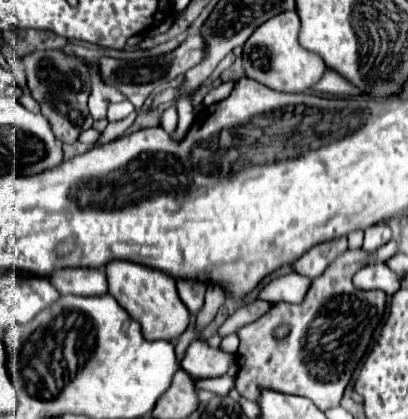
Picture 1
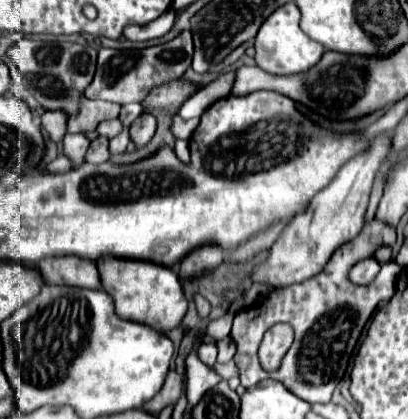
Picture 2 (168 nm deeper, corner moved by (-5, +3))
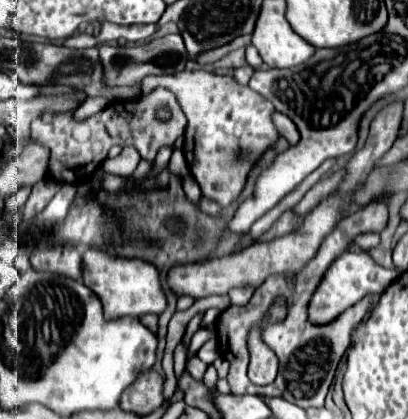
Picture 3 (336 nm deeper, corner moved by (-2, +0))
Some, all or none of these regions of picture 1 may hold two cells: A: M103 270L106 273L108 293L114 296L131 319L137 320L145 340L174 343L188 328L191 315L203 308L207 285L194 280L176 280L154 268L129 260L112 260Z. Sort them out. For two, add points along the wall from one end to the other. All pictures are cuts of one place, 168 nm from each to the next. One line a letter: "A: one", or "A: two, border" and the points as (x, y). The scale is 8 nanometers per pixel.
A: two, border (177, 281), (176, 290), (178, 296), (191, 314)

